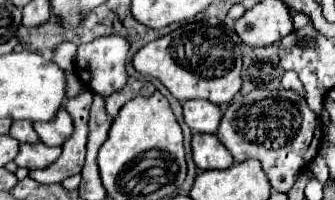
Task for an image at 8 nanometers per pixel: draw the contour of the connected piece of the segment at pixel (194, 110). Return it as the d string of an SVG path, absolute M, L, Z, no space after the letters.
M192 99L184 103L184 121L196 133L216 133L222 111L218 105L206 99Z

